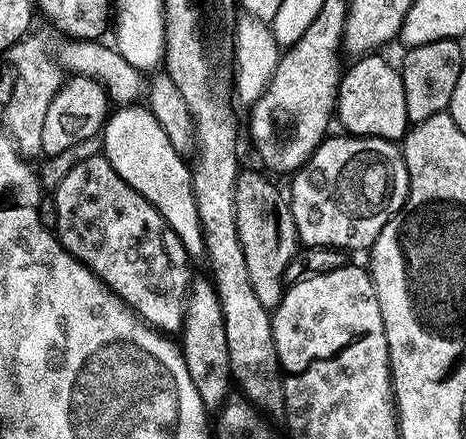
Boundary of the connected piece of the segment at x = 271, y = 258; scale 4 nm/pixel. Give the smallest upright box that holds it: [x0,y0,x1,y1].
[235,170,299,308]

